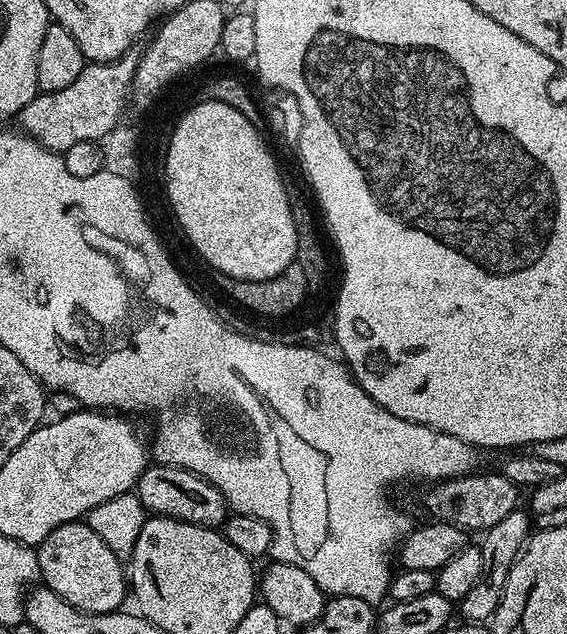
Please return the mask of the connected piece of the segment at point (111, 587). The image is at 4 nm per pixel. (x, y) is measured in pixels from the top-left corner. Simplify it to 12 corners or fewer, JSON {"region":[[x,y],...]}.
{"region":[[87,521],[37,548],[45,586],[104,615],[128,598],[124,560]]}

